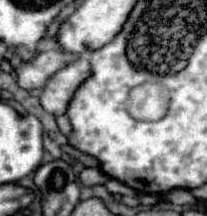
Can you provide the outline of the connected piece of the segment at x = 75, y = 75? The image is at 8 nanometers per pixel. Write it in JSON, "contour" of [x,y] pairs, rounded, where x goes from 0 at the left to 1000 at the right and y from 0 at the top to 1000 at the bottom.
{"contour":[[[411,264],[295,319],[266,356],[227,375],[198,440],[198,486],[256,532],[314,532],[333,468],[353,458],[353,431],[391,403],[391,375],[411,375],[430,338],[440,338],[440,301]]]}

